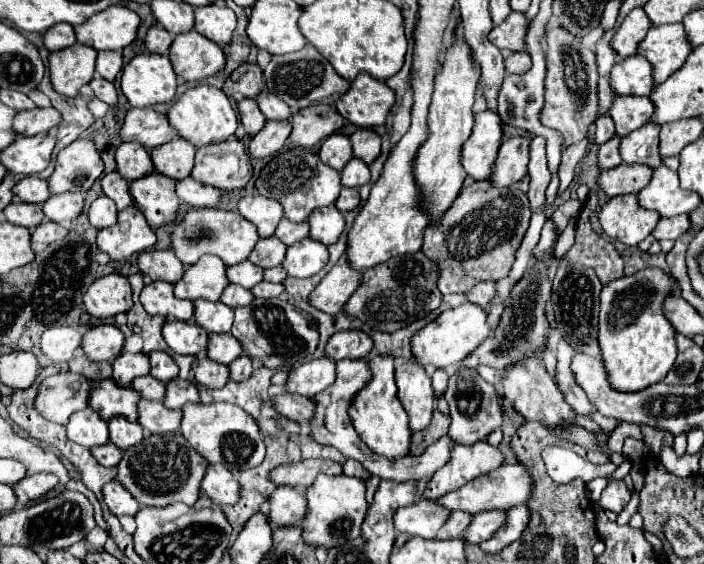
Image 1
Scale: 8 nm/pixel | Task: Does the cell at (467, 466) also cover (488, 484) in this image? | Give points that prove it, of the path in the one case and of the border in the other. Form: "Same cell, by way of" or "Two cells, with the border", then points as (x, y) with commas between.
Two cells, with the border (438, 501), (447, 493), (458, 491), (468, 482), (474, 481), (483, 475), (491, 474), (505, 464)

